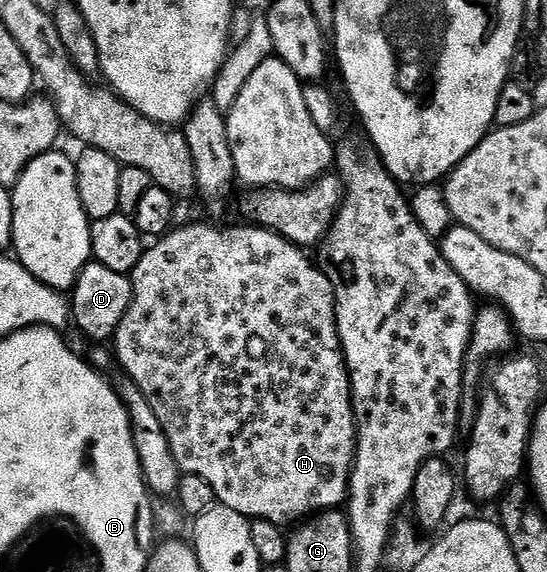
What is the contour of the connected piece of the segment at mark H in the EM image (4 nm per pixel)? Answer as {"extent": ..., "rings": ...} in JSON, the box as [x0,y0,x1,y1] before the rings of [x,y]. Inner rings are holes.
{"extent":[114,223,356,525],"rings":[[[208,223],[177,226],[145,250],[130,276],[132,300],[114,336],[115,362],[118,367],[120,363],[125,371],[123,374],[134,380],[146,401],[150,401],[181,472],[210,481],[210,489],[214,489],[219,506],[234,509],[248,516],[249,520],[265,519],[281,525],[295,524],[321,511],[339,508],[348,498],[348,479],[352,475],[352,463],[356,460],[356,418],[348,366],[344,364],[344,351],[336,328],[336,294],[332,282],[313,260],[312,264],[304,256],[307,254],[301,248],[289,239],[283,239],[276,231],[259,225],[220,227],[224,225]]]}

